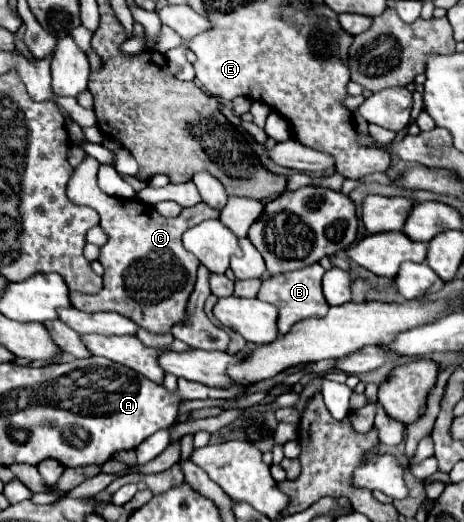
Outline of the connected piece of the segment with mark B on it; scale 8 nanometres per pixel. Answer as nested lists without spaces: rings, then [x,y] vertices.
[[[312,264],[312,266],[302,268],[302,270],[286,272],[280,276],[270,276],[262,282],[258,298],[262,302],[270,302],[278,308],[278,332],[280,332],[280,336],[284,336],[296,322],[300,322],[304,318],[312,318],[312,316],[324,316],[328,312],[328,304],[324,300],[322,286],[320,286],[322,274],[324,274],[324,268],[320,264]]]

